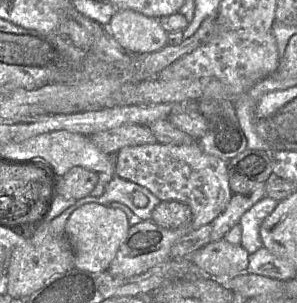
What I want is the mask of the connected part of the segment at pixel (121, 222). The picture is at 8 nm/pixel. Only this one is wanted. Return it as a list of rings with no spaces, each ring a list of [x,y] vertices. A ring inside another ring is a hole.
[[[87,203],[77,208],[65,225],[65,235],[75,256],[75,267],[90,272],[107,271],[129,228],[125,213],[112,205]]]

